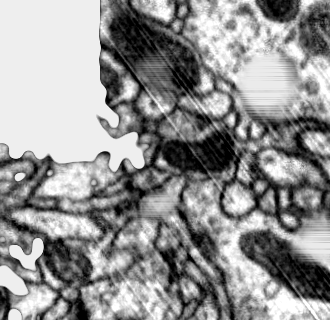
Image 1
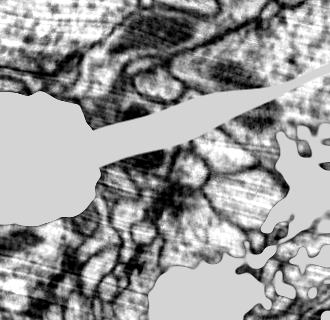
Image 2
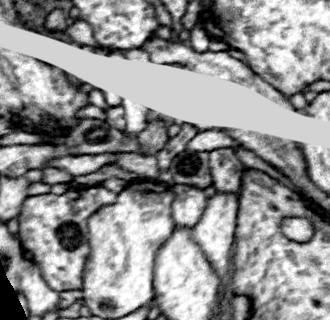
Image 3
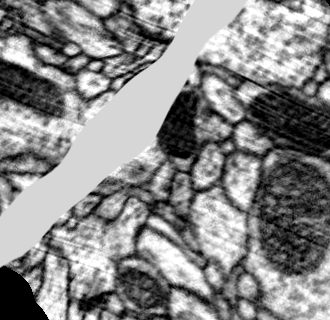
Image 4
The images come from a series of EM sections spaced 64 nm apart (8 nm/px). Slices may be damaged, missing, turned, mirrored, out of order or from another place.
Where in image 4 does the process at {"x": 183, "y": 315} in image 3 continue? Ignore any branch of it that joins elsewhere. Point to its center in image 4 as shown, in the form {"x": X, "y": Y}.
{"x": 220, "y": 230}

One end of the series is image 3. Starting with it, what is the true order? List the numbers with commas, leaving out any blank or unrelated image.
3, 2, 1, 4

